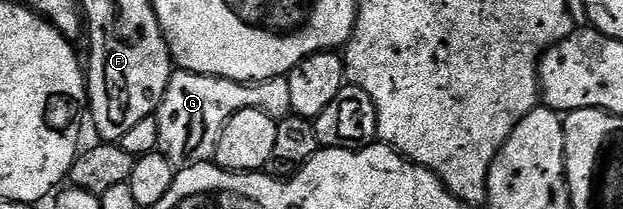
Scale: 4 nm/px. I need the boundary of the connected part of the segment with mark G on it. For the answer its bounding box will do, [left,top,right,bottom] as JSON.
[157,69,291,168]

